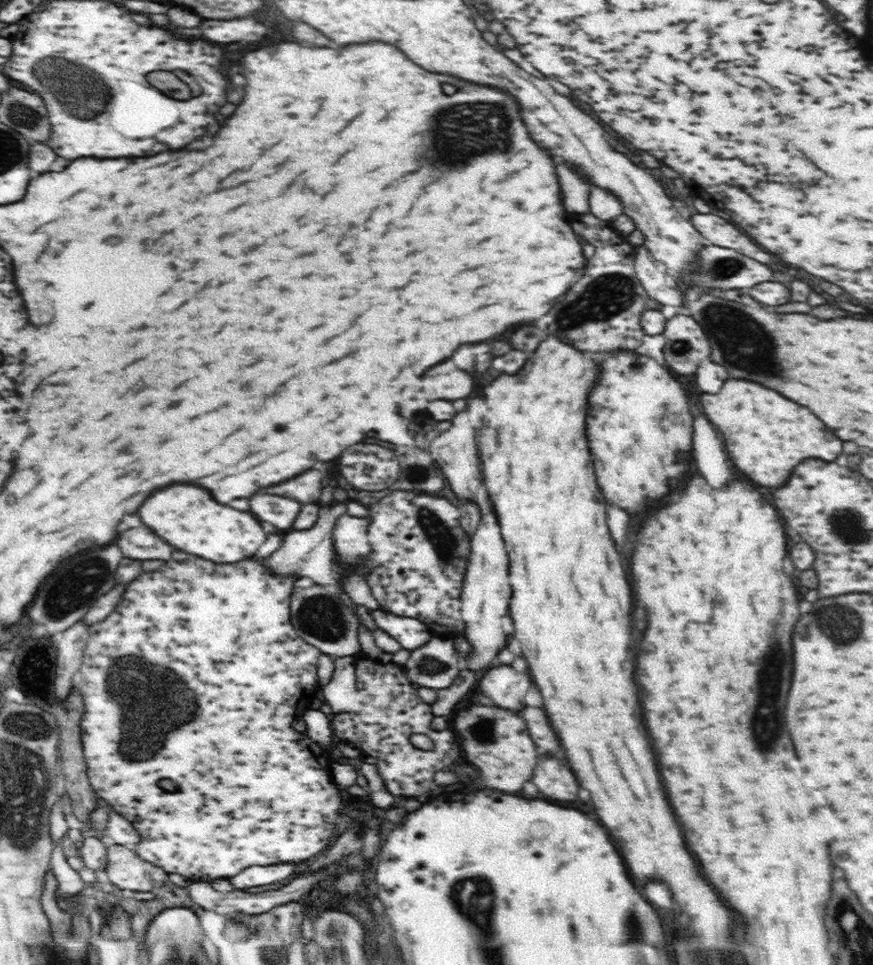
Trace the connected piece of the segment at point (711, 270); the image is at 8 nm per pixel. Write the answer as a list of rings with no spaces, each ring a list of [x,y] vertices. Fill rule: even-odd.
[[[708,246],[706,250],[702,250],[698,266],[700,266],[700,272],[702,272],[700,278],[696,278],[694,274],[690,278],[684,276],[686,283],[704,282],[706,286],[712,286],[712,288],[752,288],[760,282],[768,282],[768,280],[774,278],[774,270],[768,264],[760,264],[754,258],[748,258],[740,252],[726,250],[726,248],[720,248],[720,246]]]

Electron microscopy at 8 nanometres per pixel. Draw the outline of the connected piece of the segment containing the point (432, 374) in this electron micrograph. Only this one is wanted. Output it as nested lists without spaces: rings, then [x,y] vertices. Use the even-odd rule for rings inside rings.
[[[452,360],[432,366],[422,378],[426,398],[466,398],[474,390],[474,376],[454,366]]]

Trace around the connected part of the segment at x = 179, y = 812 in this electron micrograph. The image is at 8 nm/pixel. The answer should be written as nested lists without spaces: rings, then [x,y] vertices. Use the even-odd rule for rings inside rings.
[[[190,556],[190,560],[188,562],[168,562],[166,566],[162,566],[158,572],[146,572],[146,574],[142,574],[142,576],[138,576],[132,584],[130,584],[130,588],[128,588],[128,592],[126,592],[126,596],[124,596],[124,600],[118,604],[118,608],[112,611],[112,614],[109,614],[104,620],[100,622],[94,623],[90,625],[90,638],[88,638],[88,646],[84,648],[84,660],[82,660],[82,666],[80,666],[80,670],[74,674],[74,687],[80,691],[82,697],[84,697],[84,714],[81,718],[81,743],[83,746],[83,753],[85,756],[85,761],[87,762],[87,775],[89,776],[90,784],[94,789],[96,795],[102,797],[103,804],[108,806],[112,811],[118,813],[122,818],[128,820],[128,822],[132,823],[132,827],[136,829],[136,832],[139,834],[140,842],[137,842],[134,851],[140,858],[144,861],[148,860],[154,866],[160,866],[160,868],[164,868],[166,872],[176,872],[176,874],[182,874],[182,876],[202,876],[202,878],[190,878],[190,880],[194,880],[194,882],[210,882],[210,880],[214,880],[214,876],[236,876],[240,870],[244,870],[244,868],[248,868],[248,866],[270,866],[270,864],[278,864],[278,862],[300,862],[300,860],[306,860],[306,858],[312,858],[312,856],[316,856],[320,850],[324,850],[328,844],[330,844],[330,840],[332,840],[332,832],[334,832],[334,828],[336,828],[336,818],[338,818],[338,810],[342,808],[342,796],[340,796],[340,792],[338,792],[338,786],[334,786],[334,781],[328,772],[322,772],[324,768],[320,766],[320,762],[316,760],[316,756],[312,754],[312,750],[308,748],[308,736],[306,734],[302,734],[302,732],[298,732],[298,730],[294,730],[294,716],[300,716],[300,714],[304,714],[304,710],[308,710],[310,708],[310,704],[312,704],[312,700],[314,700],[314,696],[316,696],[316,684],[318,683],[318,678],[316,678],[316,668],[318,666],[318,658],[323,654],[322,651],[317,649],[315,646],[308,644],[302,637],[296,636],[296,630],[292,628],[292,624],[290,624],[290,608],[288,608],[288,600],[290,600],[290,594],[292,594],[292,588],[294,588],[294,580],[296,578],[276,578],[276,576],[272,576],[272,574],[264,574],[264,570],[262,570],[262,566],[258,564],[254,564],[254,562],[236,562],[236,564],[214,564],[214,562],[208,562],[208,560],[202,560],[202,558],[196,558],[196,556]],[[128,646],[128,652],[134,652],[134,654],[126,654],[126,656],[122,656],[122,658],[114,658],[114,654],[118,654],[118,652],[122,652],[122,649],[126,649]],[[196,694],[202,698],[200,700],[200,706],[196,704]],[[162,778],[170,778],[170,780],[176,780],[176,784],[180,786],[180,792],[176,792],[174,796],[172,794],[168,794],[168,792],[164,792],[164,790],[156,790],[156,784],[158,784],[158,780],[162,780]]]

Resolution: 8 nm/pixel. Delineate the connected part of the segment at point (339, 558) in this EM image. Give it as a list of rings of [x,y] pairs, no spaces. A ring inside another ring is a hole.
[[[344,514],[338,520],[338,526],[334,528],[334,564],[341,568],[341,575],[337,580],[338,592],[346,594],[352,602],[368,609],[380,607],[373,598],[371,589],[368,586],[368,559],[372,554],[372,545],[368,542],[368,526],[372,522],[372,517],[350,516]]]

